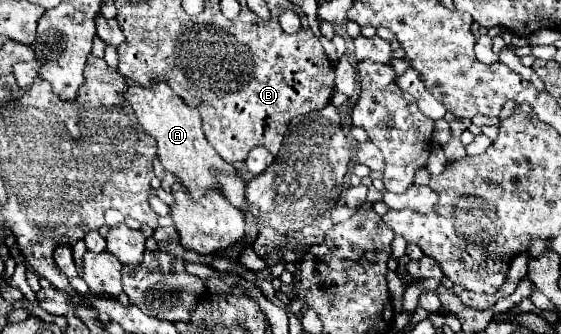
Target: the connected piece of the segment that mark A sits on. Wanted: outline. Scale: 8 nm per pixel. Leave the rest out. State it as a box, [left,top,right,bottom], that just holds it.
[123,81,237,197]

